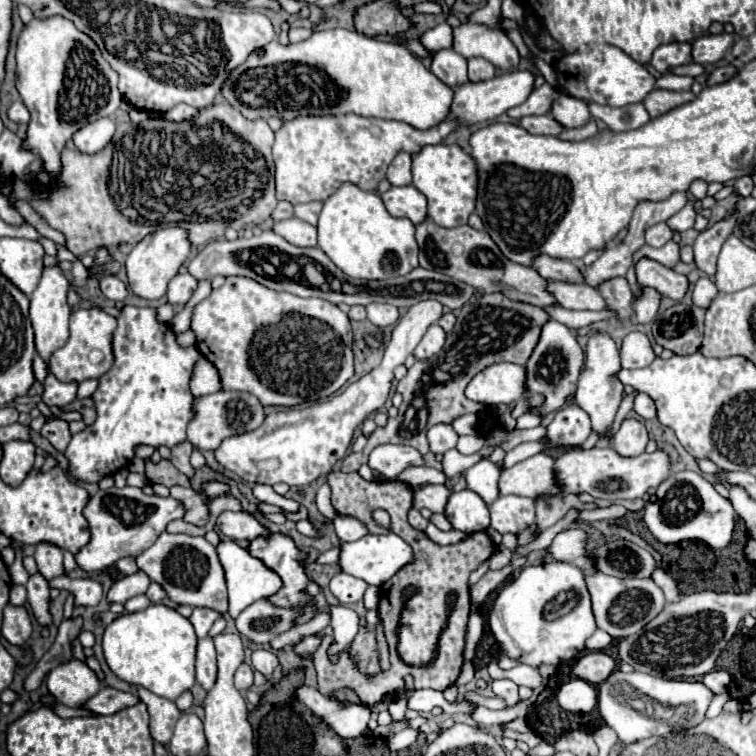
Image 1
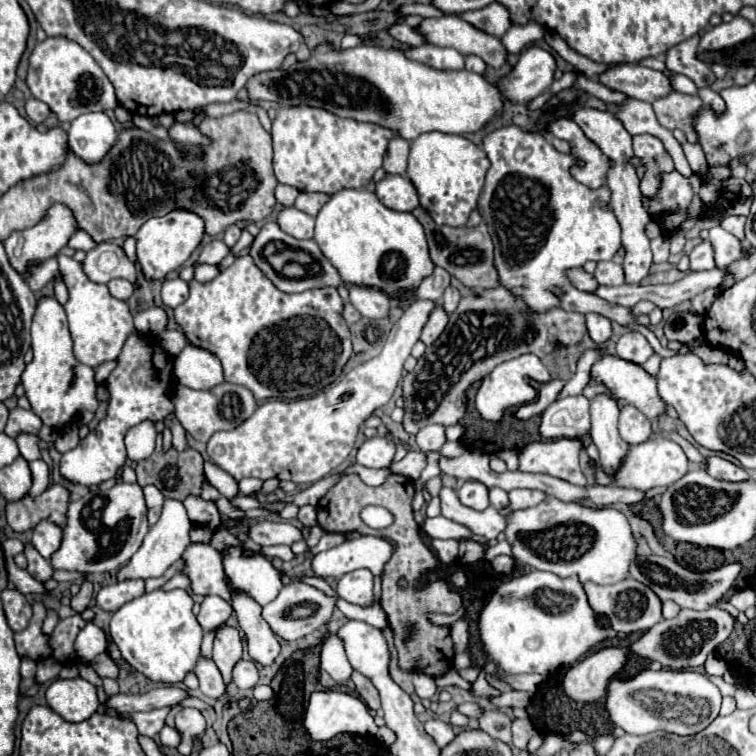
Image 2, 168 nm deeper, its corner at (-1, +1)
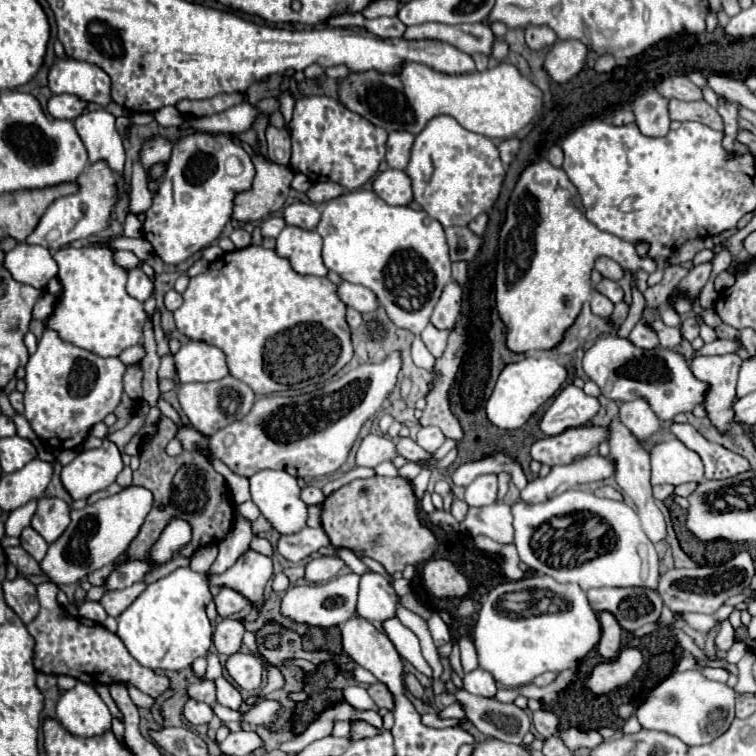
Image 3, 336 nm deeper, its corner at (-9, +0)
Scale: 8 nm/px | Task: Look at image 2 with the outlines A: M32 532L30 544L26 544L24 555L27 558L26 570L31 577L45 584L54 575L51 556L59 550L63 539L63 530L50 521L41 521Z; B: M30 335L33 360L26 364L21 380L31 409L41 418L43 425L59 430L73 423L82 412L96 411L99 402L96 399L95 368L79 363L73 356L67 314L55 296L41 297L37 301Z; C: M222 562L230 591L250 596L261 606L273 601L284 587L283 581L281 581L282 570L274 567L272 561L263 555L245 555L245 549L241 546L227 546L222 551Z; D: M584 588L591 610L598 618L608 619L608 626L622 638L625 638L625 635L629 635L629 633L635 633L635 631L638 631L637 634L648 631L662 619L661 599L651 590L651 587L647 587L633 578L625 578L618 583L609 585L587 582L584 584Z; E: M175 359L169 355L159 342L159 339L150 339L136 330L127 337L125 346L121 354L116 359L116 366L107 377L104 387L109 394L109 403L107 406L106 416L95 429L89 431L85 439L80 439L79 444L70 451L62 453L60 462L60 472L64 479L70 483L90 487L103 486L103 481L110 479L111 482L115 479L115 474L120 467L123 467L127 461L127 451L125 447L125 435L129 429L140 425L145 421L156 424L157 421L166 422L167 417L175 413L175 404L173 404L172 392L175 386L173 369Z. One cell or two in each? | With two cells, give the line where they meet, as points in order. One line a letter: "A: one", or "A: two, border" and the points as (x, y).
A: two, border (30, 544), (40, 554), (50, 562)
B: one
C: one
D: one
E: one

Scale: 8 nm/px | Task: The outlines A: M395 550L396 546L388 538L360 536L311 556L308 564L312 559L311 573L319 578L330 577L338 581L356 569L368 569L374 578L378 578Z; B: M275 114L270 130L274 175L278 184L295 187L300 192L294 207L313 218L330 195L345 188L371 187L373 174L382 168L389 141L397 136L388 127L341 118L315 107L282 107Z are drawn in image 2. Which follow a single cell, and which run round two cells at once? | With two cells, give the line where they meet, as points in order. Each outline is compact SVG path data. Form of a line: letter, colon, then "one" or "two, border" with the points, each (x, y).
A: one
B: two, border (300, 192), (325, 192), (329, 196)

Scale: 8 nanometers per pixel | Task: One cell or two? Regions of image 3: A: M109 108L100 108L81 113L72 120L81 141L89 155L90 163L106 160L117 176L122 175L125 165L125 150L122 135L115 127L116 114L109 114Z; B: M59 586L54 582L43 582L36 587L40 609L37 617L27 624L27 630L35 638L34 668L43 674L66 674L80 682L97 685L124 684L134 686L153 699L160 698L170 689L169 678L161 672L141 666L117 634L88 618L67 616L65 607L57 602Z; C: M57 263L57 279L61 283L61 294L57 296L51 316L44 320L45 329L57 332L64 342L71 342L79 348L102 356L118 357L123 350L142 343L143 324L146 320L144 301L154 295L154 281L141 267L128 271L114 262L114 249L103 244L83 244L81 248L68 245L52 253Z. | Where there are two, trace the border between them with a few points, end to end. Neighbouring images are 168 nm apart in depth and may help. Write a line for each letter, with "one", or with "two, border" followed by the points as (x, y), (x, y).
A: one
B: one
C: two, border (128, 271), (125, 282), (126, 291), (136, 299), (143, 301)

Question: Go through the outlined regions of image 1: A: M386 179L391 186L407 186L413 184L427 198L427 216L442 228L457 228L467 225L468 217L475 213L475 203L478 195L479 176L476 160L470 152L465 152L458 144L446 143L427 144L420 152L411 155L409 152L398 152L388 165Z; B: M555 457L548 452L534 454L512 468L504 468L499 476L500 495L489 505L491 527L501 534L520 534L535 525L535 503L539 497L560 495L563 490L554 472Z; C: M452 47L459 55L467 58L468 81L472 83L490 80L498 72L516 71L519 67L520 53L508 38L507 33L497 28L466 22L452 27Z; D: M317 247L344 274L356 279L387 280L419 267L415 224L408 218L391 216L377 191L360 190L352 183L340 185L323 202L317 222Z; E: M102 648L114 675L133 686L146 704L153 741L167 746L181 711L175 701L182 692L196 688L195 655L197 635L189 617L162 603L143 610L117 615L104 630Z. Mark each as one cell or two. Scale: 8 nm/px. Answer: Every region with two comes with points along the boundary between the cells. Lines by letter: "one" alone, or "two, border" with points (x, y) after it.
A: two, border (412, 155), (410, 162), (412, 183)
B: two, border (501, 495), (515, 493), (532, 497), (535, 500)
C: two, border (467, 59), (474, 56), (484, 57), (498, 71)
D: one
E: two, border (132, 685), (142, 685), (157, 695), (174, 701)

